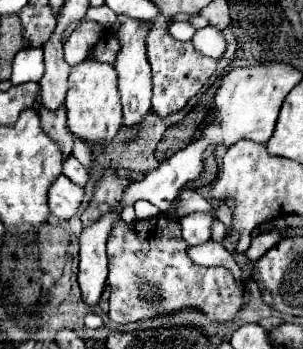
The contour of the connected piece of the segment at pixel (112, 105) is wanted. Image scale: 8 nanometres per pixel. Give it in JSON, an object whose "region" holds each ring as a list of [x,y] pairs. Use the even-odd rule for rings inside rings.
{"region":[[[84,60],[80,66],[72,68],[70,90],[66,96],[66,116],[68,132],[84,142],[104,146],[114,140],[122,126],[122,104],[118,94],[118,74],[110,64]]]}

